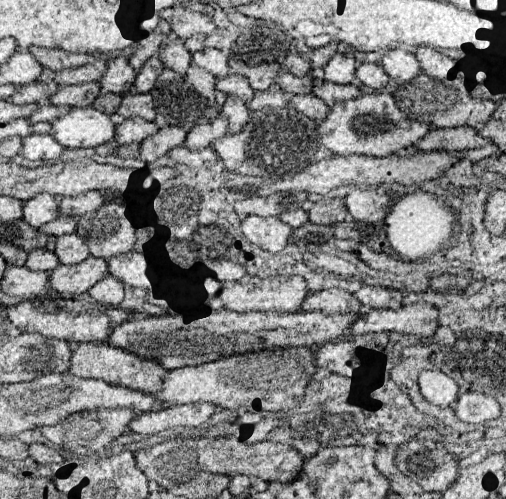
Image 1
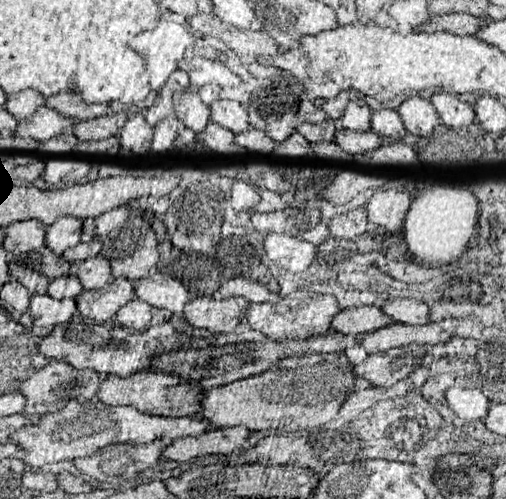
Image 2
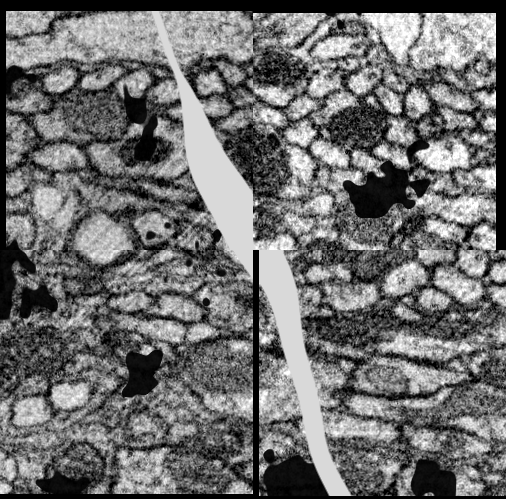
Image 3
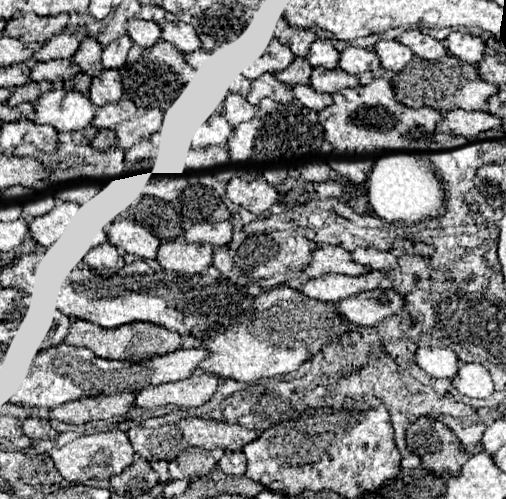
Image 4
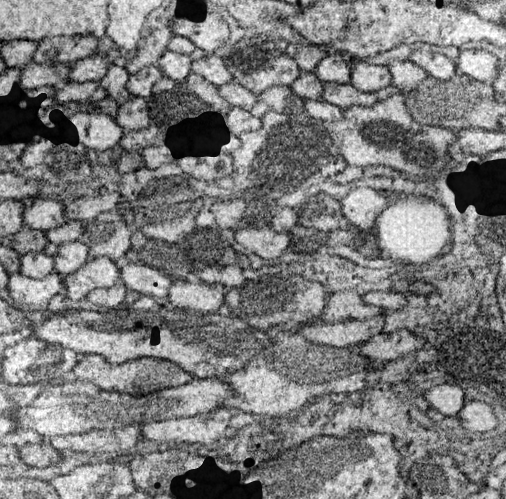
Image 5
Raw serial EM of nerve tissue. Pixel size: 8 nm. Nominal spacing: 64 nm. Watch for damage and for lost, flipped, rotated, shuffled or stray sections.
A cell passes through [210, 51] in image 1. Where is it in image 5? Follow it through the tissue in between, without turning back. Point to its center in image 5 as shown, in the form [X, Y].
[212, 67]

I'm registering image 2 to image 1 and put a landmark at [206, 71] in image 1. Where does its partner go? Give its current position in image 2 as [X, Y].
[220, 127]

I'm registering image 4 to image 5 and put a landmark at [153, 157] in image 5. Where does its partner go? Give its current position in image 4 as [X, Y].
[132, 136]

